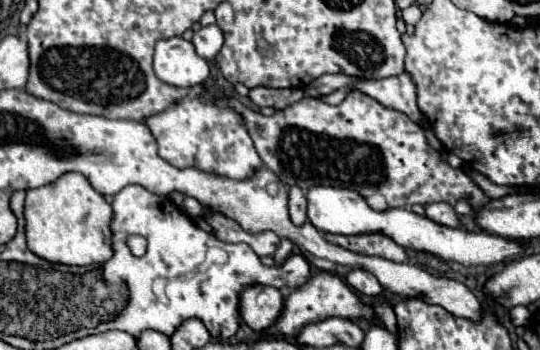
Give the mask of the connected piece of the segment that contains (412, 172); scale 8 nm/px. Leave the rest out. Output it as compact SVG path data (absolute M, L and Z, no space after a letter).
M349 91L339 105L327 105L319 99L305 97L303 101L297 101L285 111L275 111L271 117L265 117L259 111L245 107L235 97L227 97L227 105L231 105L231 109L241 115L241 121L247 127L265 167L271 169L283 185L297 185L303 191L315 185L335 185L355 189L363 197L381 193L387 199L389 207L405 209L415 203L429 205L435 201L455 205L463 197L469 197L473 209L479 209L483 203L489 201L489 197L483 195L483 191L471 181L469 175L465 175L461 169L453 169L451 165L447 165L447 161L441 159L439 151L435 151L427 143L425 131L417 123L413 123L405 113L389 109L361 91Z

